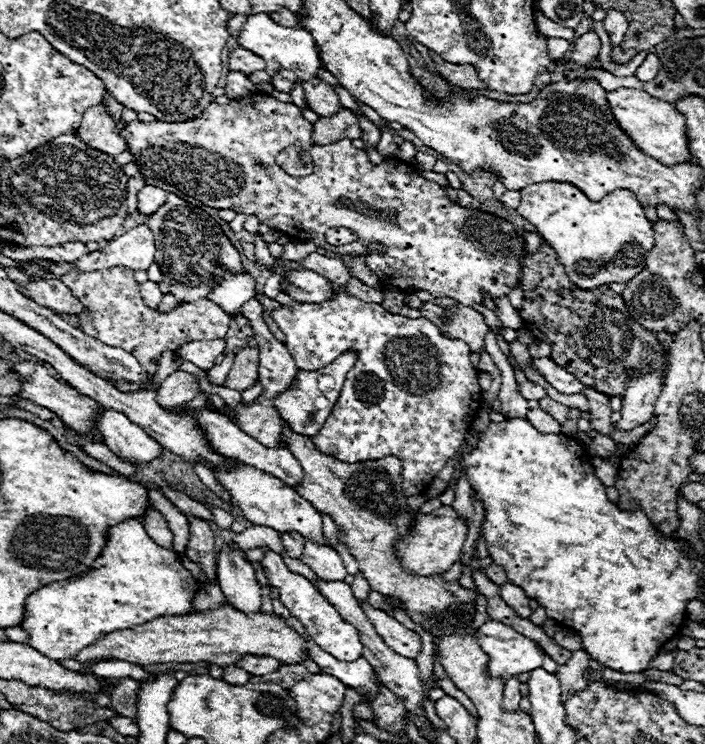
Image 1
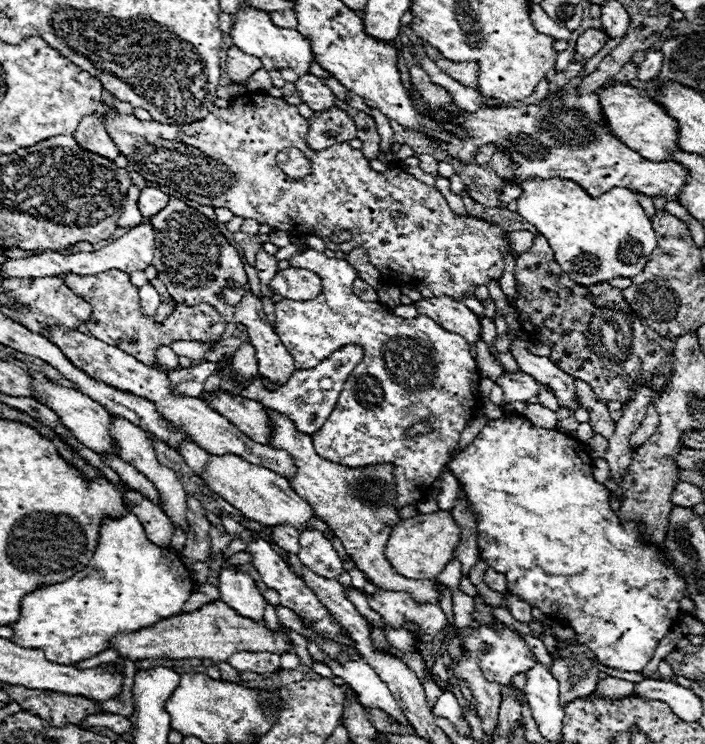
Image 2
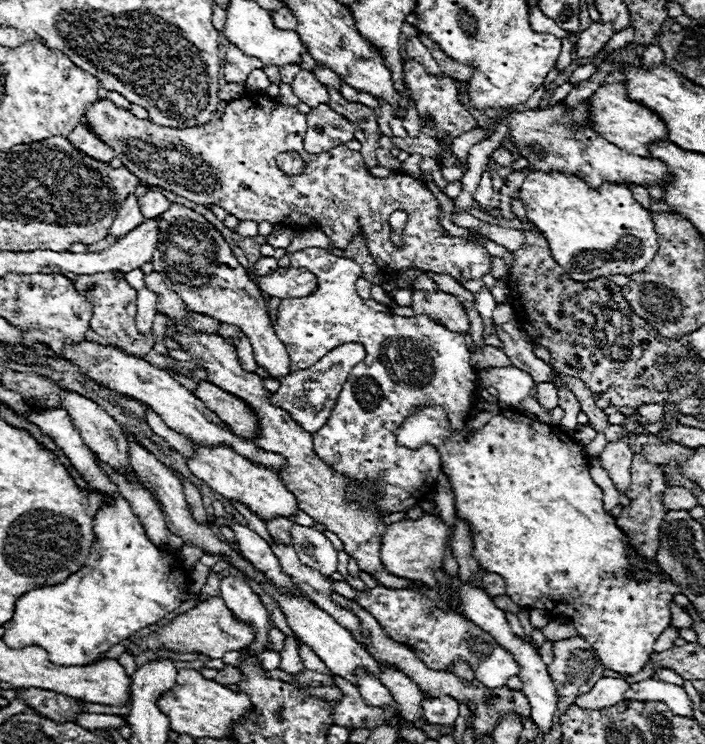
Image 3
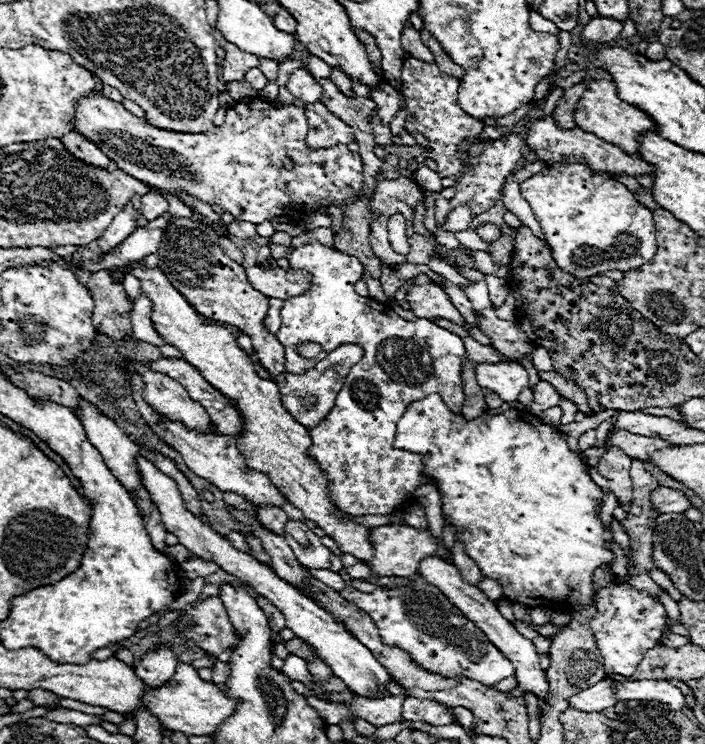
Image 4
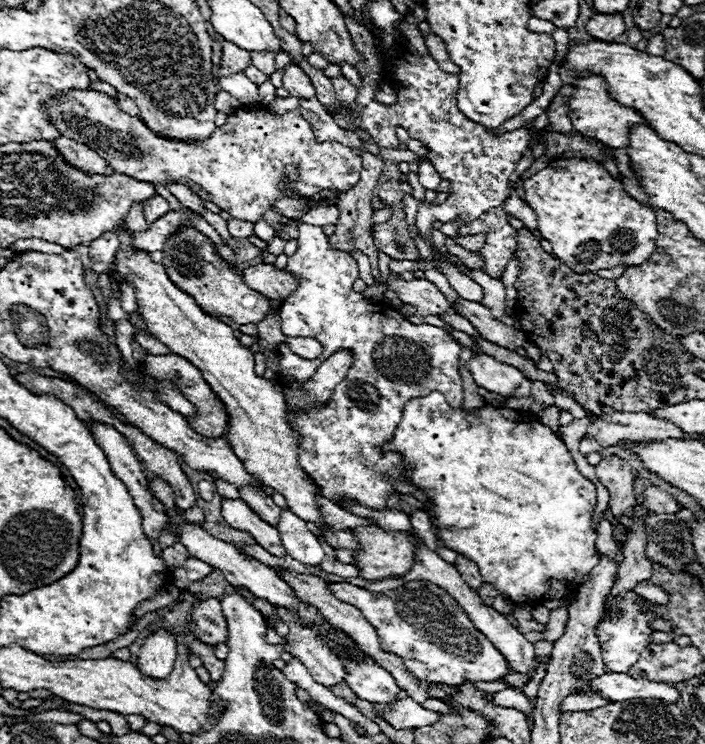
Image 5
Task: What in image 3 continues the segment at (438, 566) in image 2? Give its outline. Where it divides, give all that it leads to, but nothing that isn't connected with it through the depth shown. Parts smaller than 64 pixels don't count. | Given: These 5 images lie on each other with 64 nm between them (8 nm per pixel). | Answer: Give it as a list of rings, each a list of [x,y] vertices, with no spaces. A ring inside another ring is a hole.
[[[424,514],[418,520],[400,520],[388,526],[388,532],[382,536],[382,548],[380,548],[380,558],[384,568],[396,576],[404,576],[410,580],[420,580],[430,588],[440,588],[434,570],[442,568],[444,564],[444,550],[446,542],[452,536],[452,530],[444,524],[442,518]]]

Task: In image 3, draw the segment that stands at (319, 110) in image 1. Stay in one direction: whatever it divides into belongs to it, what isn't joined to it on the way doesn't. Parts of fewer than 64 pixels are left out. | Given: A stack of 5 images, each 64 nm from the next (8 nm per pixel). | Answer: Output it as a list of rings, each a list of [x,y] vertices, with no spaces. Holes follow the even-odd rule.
[[[300,70],[290,86],[292,86],[292,92],[300,98],[300,102],[308,104],[310,108],[316,108],[316,104],[328,104],[330,100],[328,88],[322,86],[316,80],[316,76],[308,70]]]

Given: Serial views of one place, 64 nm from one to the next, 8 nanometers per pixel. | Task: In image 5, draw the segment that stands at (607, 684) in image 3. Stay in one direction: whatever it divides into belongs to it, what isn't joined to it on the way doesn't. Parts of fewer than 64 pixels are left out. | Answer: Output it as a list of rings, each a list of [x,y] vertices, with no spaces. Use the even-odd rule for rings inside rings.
[[[590,690],[586,694],[572,694],[562,702],[562,712],[588,712],[600,706],[610,704],[608,700],[604,700],[604,696],[598,696],[600,692]]]

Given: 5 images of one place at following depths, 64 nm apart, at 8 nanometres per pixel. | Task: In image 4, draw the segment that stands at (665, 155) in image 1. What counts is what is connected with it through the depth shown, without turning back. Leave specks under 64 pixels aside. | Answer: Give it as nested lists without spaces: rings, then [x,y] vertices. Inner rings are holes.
[[[592,80],[590,88],[584,92],[580,98],[576,112],[574,112],[574,122],[578,128],[584,128],[586,132],[594,132],[602,140],[608,140],[610,144],[616,144],[628,154],[638,154],[638,136],[642,132],[658,132],[656,122],[640,108],[622,102],[618,98],[618,88],[610,80]]]

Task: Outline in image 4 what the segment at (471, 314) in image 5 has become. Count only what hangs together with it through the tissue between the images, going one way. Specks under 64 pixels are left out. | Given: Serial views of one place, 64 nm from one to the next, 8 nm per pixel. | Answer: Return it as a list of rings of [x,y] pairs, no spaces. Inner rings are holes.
[[[488,308],[482,314],[478,312],[478,326],[492,338],[492,346],[514,362],[522,364],[524,358],[532,352],[532,344],[526,342],[528,336],[518,328],[518,324],[496,318],[494,308]]]

